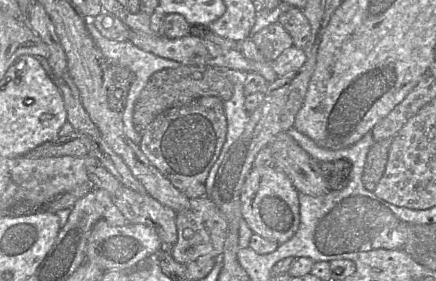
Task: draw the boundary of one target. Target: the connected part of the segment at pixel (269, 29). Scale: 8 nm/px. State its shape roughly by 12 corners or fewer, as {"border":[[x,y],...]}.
{"border":[[279,22],[251,34],[270,62],[293,46]]}

